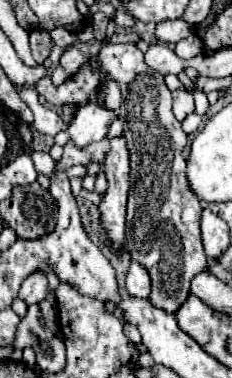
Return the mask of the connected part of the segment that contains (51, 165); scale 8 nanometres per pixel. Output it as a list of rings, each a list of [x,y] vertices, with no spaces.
[[[33,152],[31,154],[33,162],[35,162],[35,168],[39,174],[45,174],[47,178],[51,178],[57,170],[57,162],[47,154],[47,152]]]

